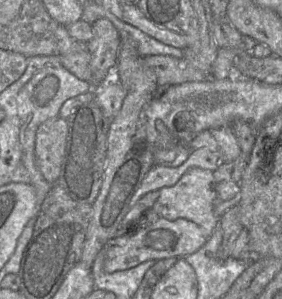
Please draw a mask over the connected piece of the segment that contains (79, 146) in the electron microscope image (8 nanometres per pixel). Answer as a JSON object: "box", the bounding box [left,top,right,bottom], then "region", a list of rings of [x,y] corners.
{"box":[57,100,111,205],"region":[[[93,100],[74,109],[66,121],[68,133],[61,173],[57,179],[57,184],[73,200],[92,205],[102,185],[111,119],[104,116],[100,107]]]}

